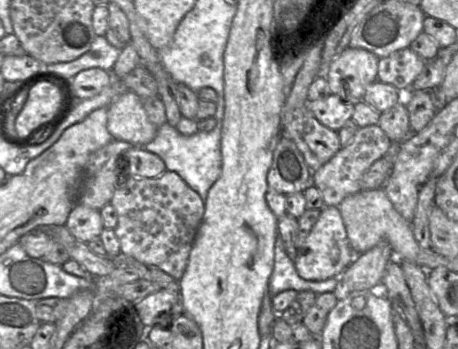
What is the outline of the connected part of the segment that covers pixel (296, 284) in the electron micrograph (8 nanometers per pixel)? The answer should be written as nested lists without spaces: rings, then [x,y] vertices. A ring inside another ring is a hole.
[[[277,232],[274,247],[274,266],[269,280],[269,290],[272,297],[289,289],[296,292],[313,291],[317,295],[334,292],[337,283],[338,278],[330,278],[324,281],[302,279],[296,271],[294,262],[288,257],[283,240]]]

